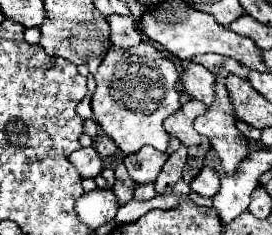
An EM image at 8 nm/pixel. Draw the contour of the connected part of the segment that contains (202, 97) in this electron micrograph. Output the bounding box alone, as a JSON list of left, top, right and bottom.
[181,61,215,105]

